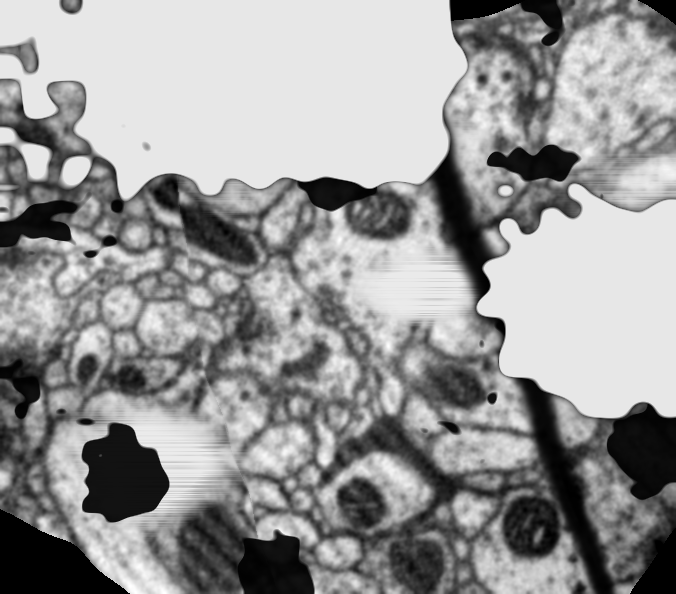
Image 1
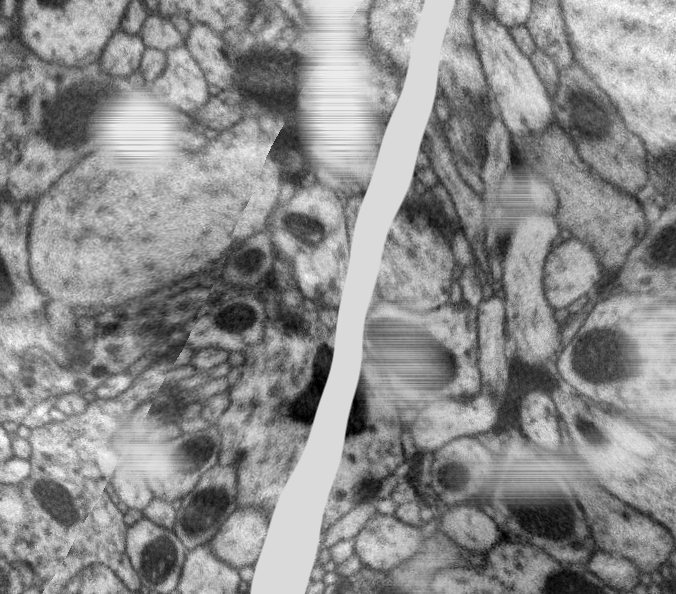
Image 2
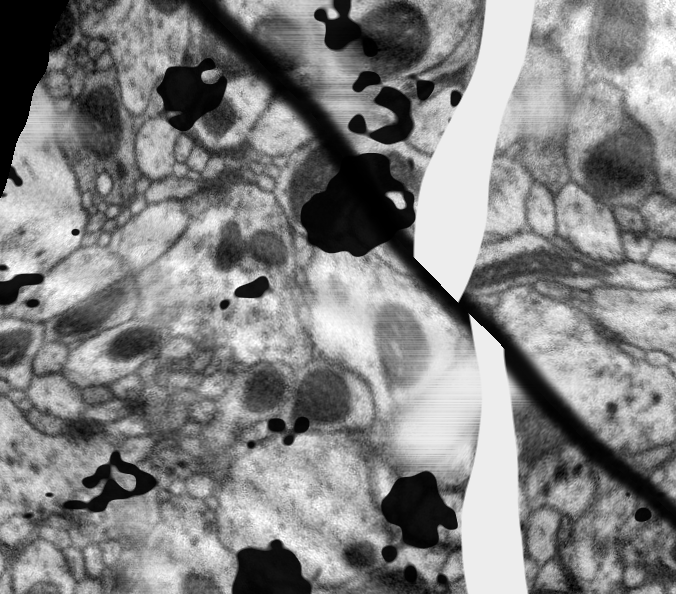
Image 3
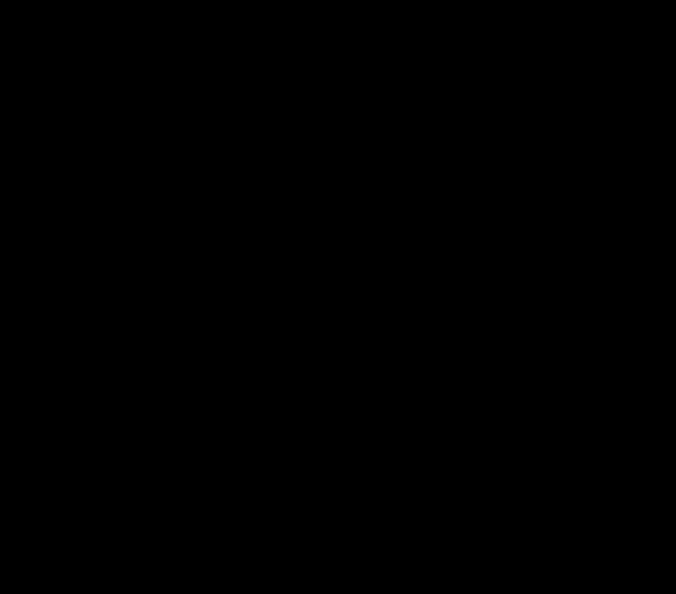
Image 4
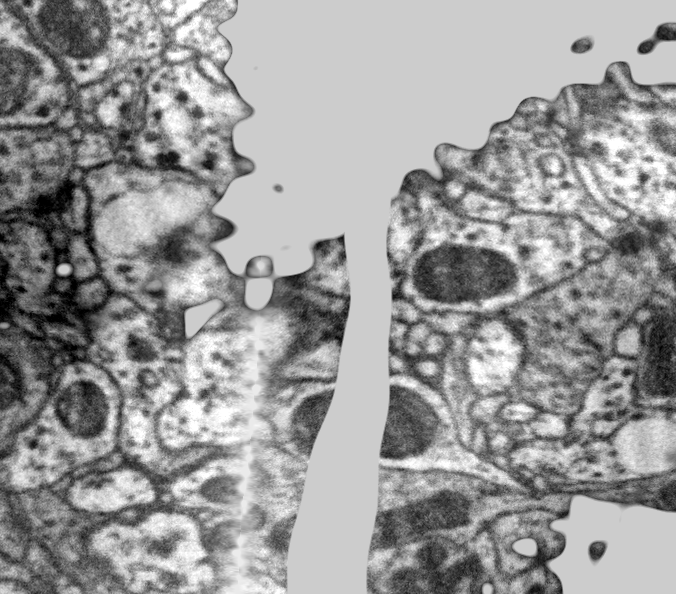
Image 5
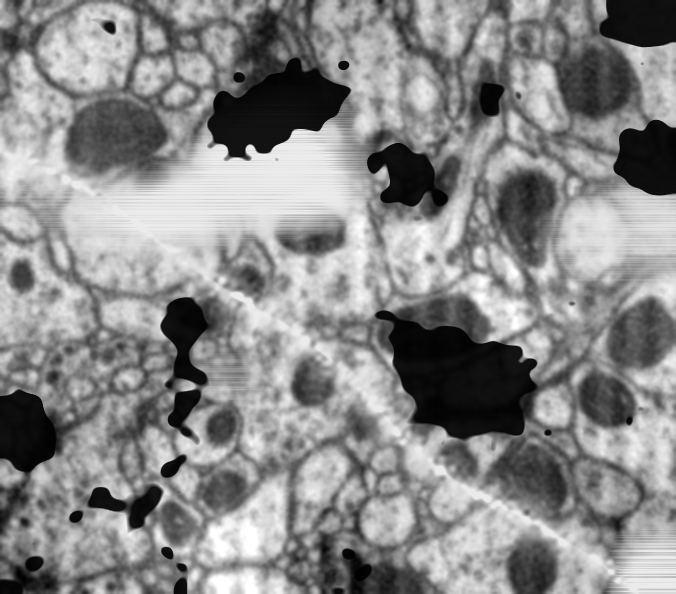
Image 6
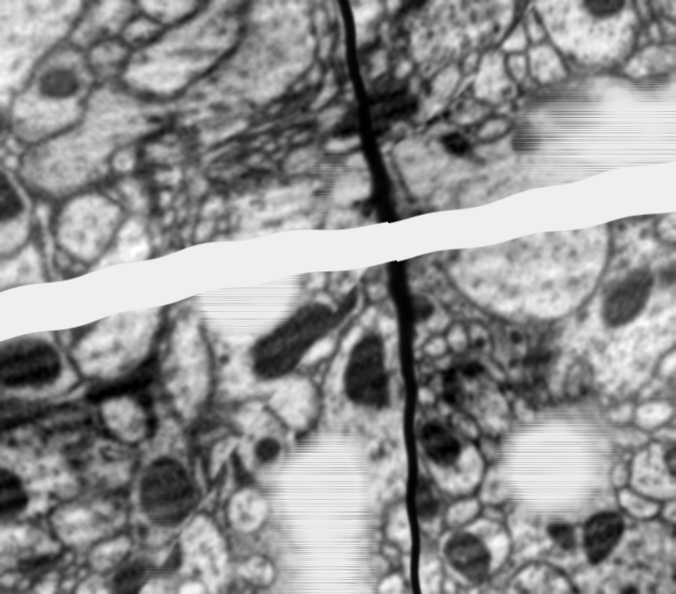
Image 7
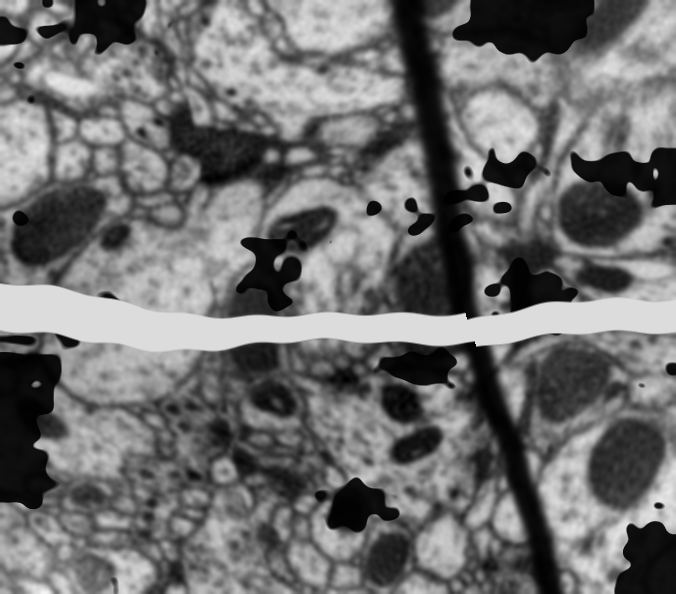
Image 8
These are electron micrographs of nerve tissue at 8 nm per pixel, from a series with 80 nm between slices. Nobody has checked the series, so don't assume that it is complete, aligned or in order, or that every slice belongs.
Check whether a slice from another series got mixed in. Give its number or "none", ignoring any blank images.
5

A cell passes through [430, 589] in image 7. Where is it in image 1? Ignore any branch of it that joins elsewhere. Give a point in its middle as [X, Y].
[193, 413]

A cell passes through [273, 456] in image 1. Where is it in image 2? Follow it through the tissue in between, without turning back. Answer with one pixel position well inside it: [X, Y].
[242, 538]

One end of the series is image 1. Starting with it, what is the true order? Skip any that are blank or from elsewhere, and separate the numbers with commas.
1, 6, 3, 8, 2, 7

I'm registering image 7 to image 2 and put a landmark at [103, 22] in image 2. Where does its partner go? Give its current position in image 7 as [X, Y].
[561, 29]

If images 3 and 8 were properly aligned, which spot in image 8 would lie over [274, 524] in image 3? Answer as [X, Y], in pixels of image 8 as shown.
[98, 350]

